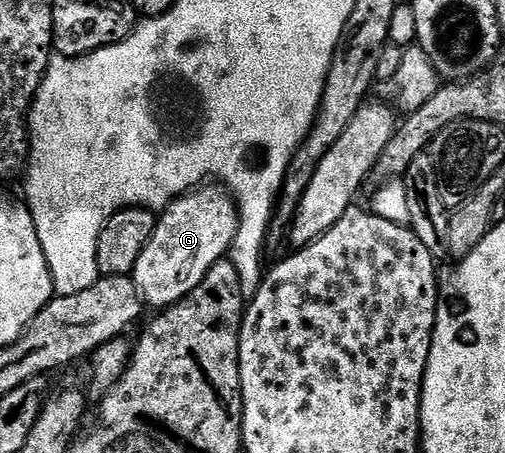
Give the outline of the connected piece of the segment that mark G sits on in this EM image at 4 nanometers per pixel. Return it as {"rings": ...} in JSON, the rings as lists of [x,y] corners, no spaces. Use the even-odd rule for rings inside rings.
{"rings":[[[203,185],[179,195],[157,216],[154,232],[136,261],[132,278],[147,308],[165,309],[178,303],[234,246],[238,209],[221,186]]]}

